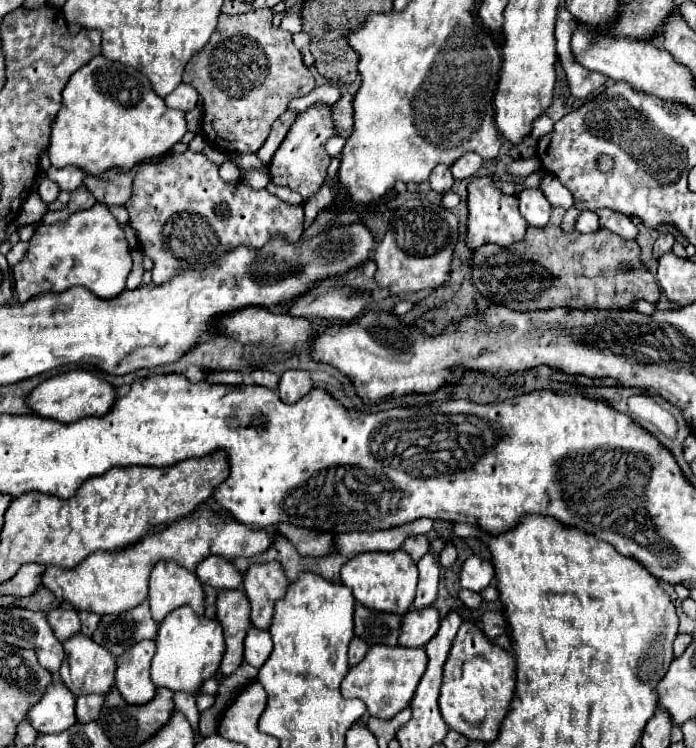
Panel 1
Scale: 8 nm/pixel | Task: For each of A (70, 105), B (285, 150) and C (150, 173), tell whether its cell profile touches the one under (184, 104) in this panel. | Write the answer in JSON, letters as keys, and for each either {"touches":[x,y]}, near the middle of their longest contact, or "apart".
{"A":{"touches":[172,107]},"B":"apart","C":"apart"}

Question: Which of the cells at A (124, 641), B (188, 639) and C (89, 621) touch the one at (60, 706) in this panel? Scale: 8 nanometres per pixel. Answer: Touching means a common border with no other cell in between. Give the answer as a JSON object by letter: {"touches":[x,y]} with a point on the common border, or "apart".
{"A":"apart","B":"apart","C":"apart"}

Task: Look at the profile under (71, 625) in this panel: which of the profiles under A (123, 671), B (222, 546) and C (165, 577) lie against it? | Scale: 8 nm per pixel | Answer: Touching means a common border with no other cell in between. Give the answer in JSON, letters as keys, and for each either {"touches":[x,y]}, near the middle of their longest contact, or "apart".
{"A":"apart","B":{"touches":[71,607]},"C":"apart"}

